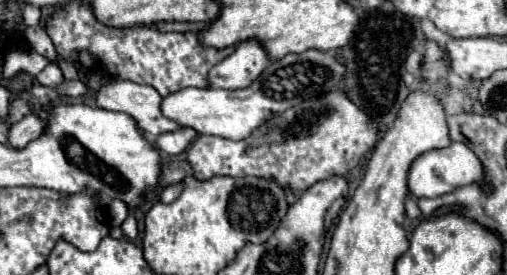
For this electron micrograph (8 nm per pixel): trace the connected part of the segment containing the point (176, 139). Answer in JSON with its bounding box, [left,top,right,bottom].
[154,126,196,156]

